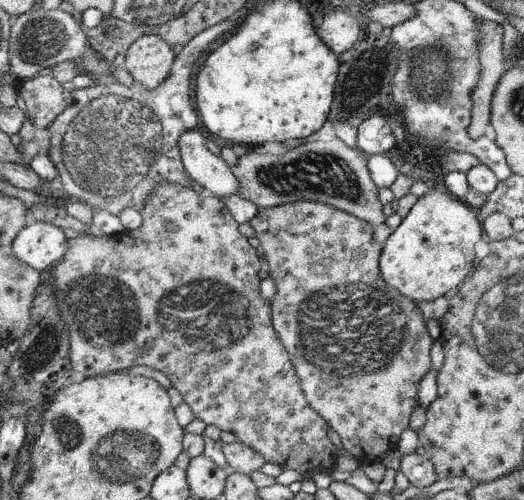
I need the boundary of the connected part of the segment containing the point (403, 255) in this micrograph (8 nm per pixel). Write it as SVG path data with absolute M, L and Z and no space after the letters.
M435 187L402 218L380 254L382 277L390 287L417 304L453 293L473 270L475 242L483 238L481 224L473 210L433 189Z

